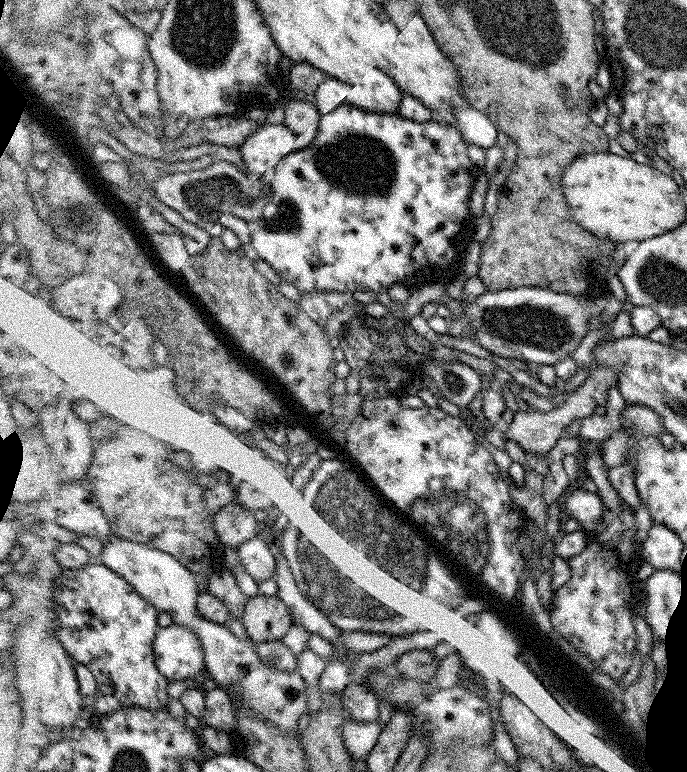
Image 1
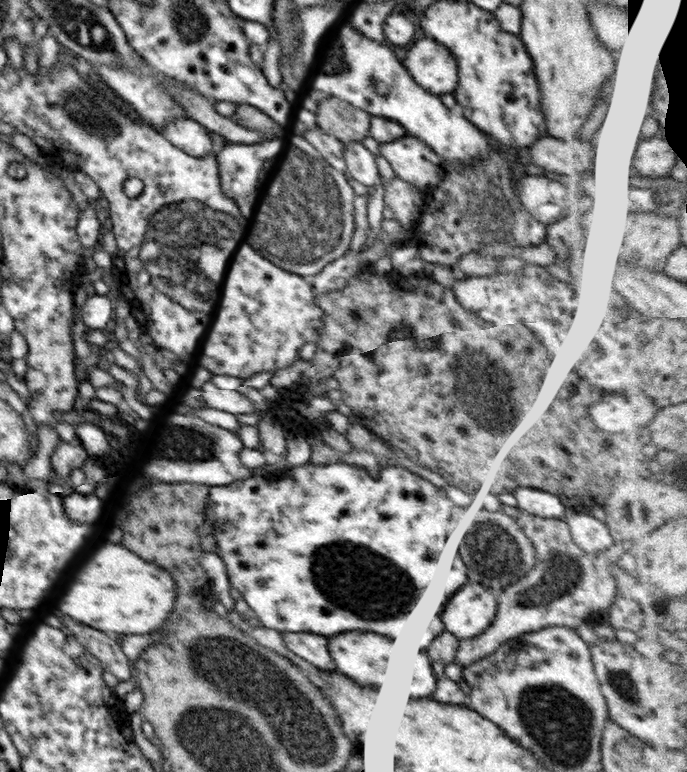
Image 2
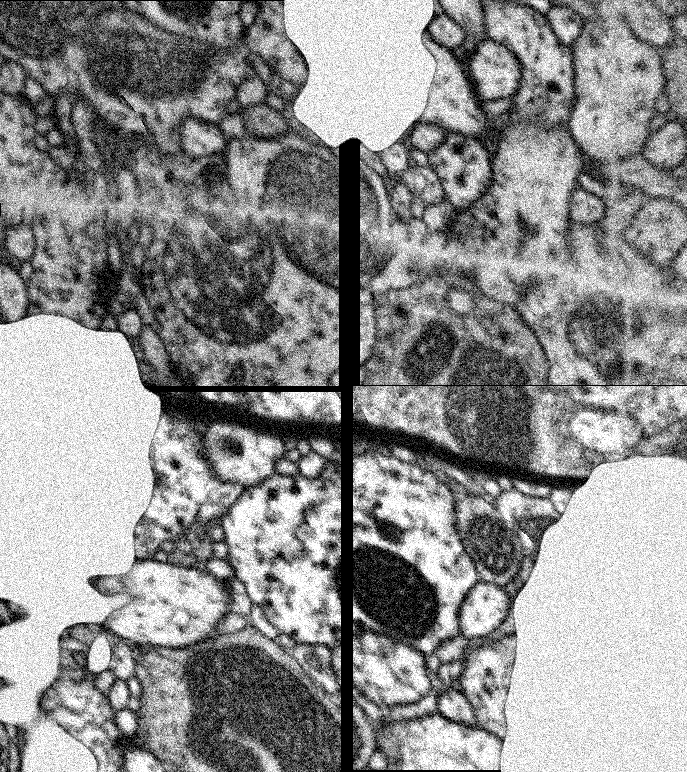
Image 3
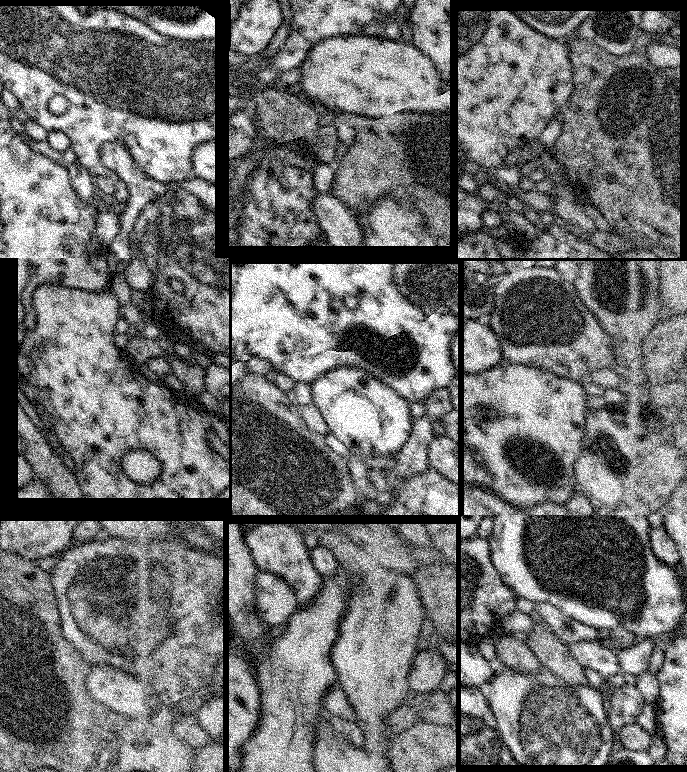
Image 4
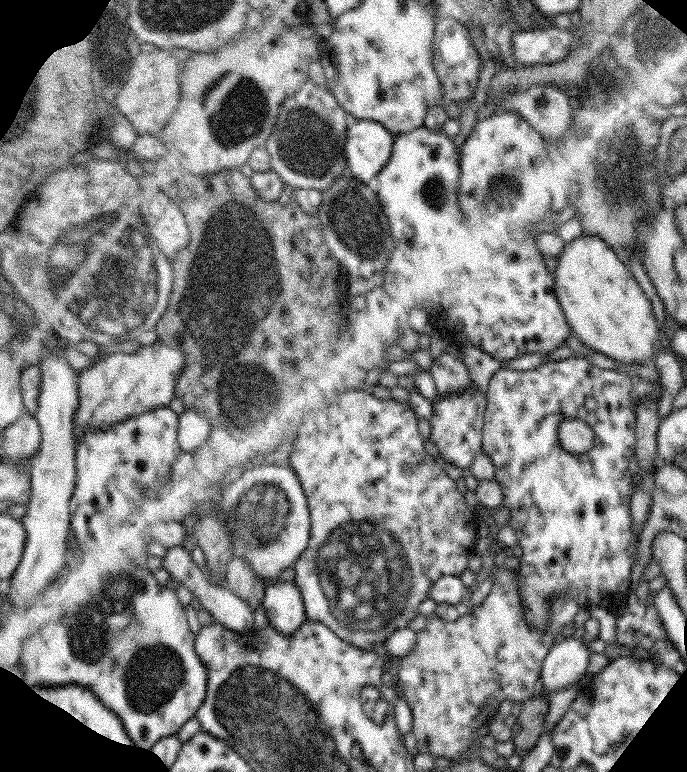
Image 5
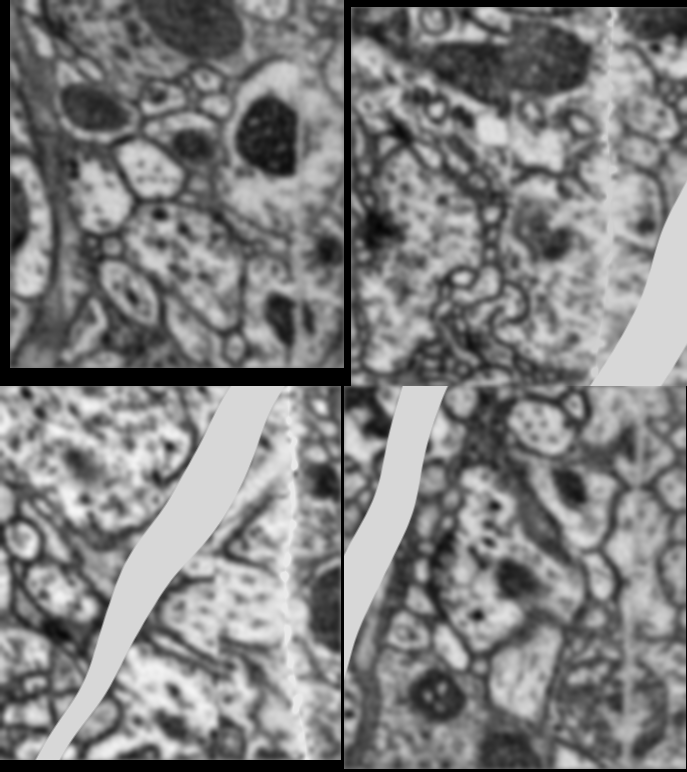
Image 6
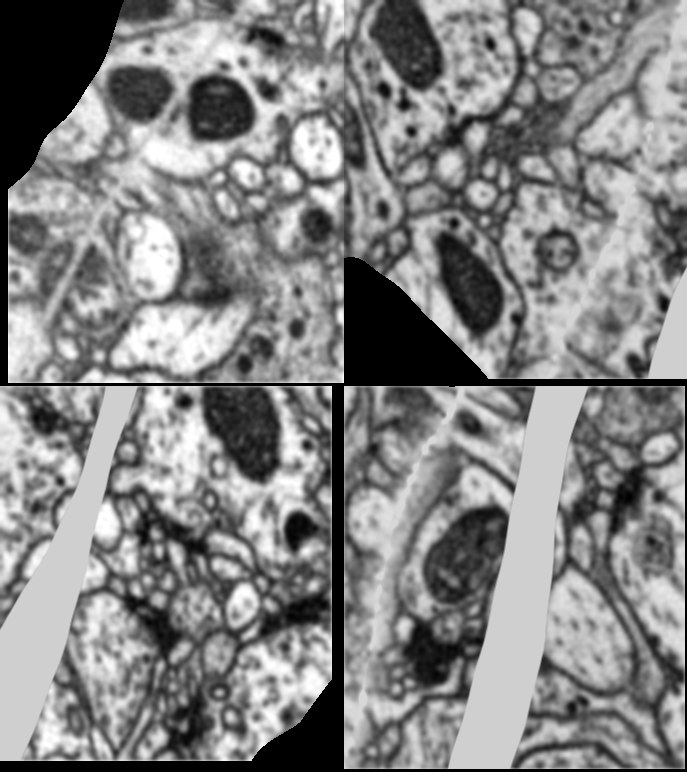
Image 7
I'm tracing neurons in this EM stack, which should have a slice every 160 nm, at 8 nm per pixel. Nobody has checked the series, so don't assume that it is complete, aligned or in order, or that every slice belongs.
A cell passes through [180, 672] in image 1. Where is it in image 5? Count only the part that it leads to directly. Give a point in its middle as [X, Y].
[0, 541]

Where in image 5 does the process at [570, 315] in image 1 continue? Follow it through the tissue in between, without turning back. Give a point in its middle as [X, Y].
[451, 375]

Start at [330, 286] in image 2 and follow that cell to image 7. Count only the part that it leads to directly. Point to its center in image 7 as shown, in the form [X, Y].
[555, 84]

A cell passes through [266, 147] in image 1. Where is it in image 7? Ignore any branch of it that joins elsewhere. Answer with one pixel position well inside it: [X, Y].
[315, 146]

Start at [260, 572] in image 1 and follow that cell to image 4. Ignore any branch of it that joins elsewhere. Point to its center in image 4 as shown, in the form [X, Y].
[592, 655]

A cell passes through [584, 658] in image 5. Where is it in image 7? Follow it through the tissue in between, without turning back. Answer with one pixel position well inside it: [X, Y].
[241, 605]

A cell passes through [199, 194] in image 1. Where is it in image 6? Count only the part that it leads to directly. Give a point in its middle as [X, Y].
[91, 114]

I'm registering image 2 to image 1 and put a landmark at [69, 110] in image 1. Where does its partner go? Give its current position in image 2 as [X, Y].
[666, 635]

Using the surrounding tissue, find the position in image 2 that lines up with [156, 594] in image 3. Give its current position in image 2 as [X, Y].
[127, 579]

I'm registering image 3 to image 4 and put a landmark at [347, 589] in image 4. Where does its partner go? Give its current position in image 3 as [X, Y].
[586, 52]

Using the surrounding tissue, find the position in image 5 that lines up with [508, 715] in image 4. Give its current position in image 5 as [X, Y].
[284, 561]

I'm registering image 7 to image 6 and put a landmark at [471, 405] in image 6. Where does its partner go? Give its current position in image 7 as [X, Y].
[375, 230]

